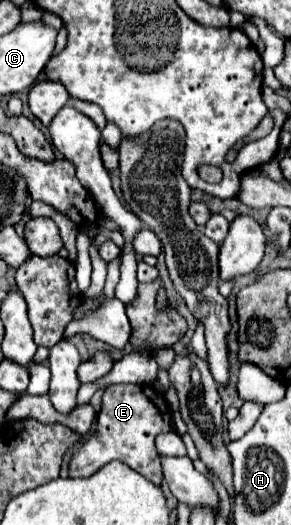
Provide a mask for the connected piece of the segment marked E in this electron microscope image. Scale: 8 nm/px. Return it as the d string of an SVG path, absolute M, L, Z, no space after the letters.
M112 384L106 388L102 398L102 410L96 420L96 432L90 440L82 444L80 450L72 454L68 464L68 474L72 478L86 478L98 472L112 460L120 460L138 474L142 474L152 484L160 486L162 482L162 468L160 456L154 446L154 438L162 432L172 430L172 420L164 420L158 404L150 402L146 396L146 388L138 384Z

